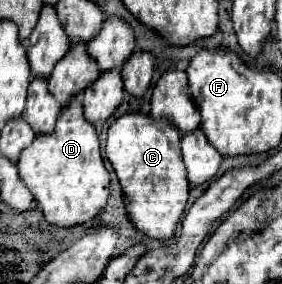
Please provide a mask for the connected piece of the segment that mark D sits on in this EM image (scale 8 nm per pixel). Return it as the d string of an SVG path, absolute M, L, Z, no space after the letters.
M73 97L57 117L57 127L49 137L35 137L29 149L21 151L19 173L31 189L45 219L55 227L73 227L93 219L109 197L109 171L99 153L99 133L85 121L79 97Z

